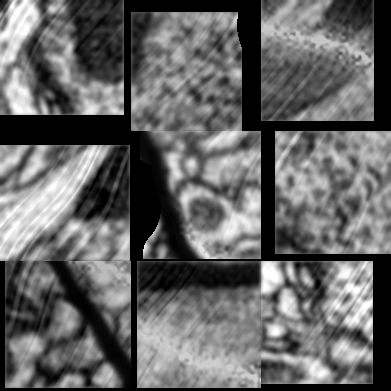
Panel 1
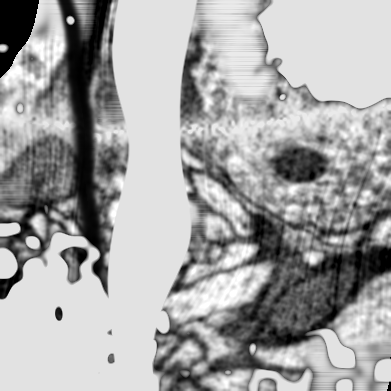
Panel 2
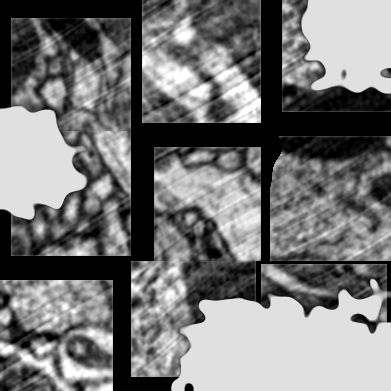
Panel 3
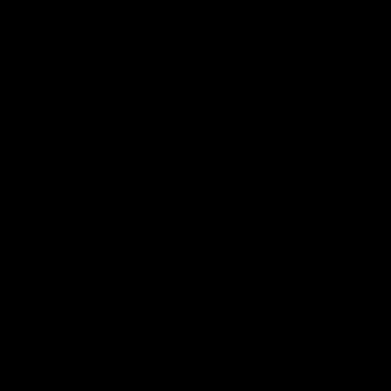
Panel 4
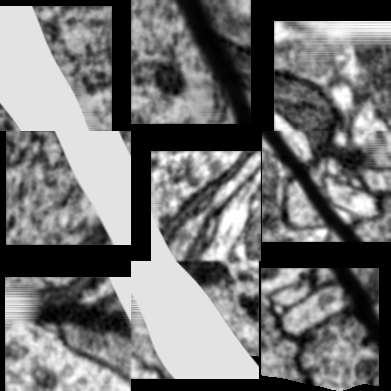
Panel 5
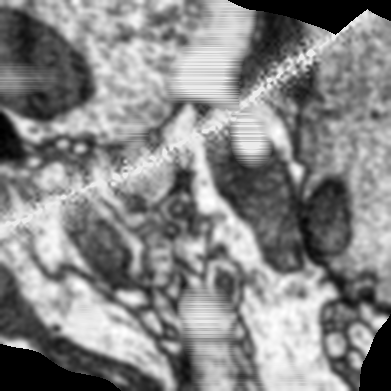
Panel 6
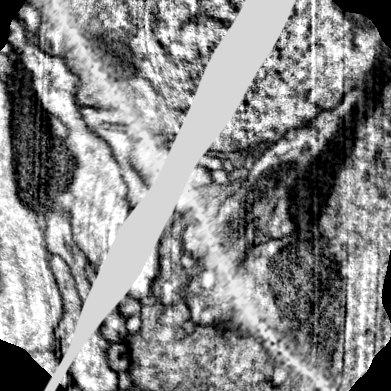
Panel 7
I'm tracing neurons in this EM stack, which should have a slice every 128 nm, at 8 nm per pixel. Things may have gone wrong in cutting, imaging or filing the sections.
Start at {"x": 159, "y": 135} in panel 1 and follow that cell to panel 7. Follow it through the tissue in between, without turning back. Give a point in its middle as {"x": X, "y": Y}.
{"x": 93, "y": 376}

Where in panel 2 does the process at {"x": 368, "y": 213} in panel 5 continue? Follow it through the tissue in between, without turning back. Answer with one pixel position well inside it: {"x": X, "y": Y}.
{"x": 238, "y": 288}

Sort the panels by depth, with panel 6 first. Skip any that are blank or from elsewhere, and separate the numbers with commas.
6, 3, 1, 7, 2, 5

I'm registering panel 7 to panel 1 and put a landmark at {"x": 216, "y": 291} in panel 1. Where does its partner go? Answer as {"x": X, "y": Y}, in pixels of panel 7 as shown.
{"x": 371, "y": 105}

